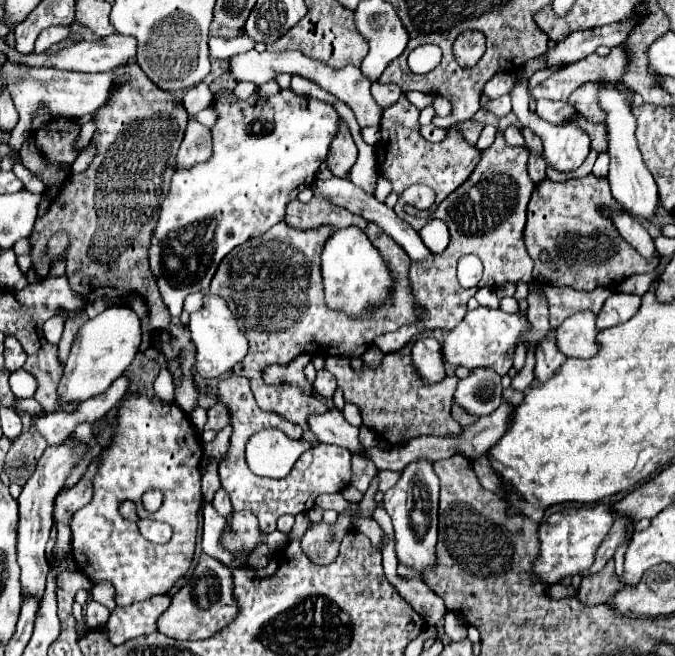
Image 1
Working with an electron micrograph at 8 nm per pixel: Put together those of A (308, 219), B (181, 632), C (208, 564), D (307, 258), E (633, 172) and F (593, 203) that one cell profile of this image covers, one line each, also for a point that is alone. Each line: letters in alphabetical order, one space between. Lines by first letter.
A
B C
D
E
F

